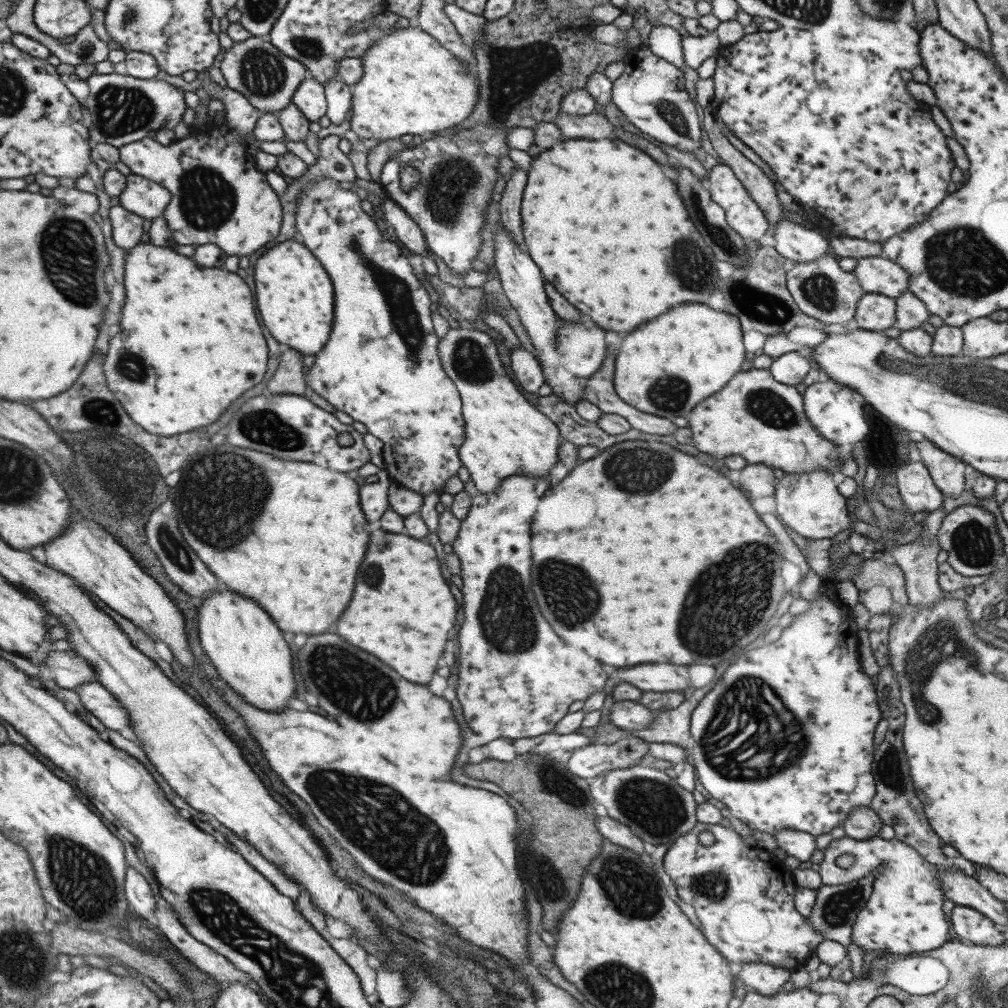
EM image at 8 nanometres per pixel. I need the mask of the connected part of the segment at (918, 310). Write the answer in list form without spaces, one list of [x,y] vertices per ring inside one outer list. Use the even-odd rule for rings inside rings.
[[[906,292],[896,299],[895,327],[900,331],[921,329],[924,322],[929,320],[926,304],[912,292]]]

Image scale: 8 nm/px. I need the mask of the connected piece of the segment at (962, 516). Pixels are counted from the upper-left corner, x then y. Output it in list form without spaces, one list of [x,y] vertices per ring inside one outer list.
[[[962,505],[946,513],[937,538],[941,549],[948,552],[948,563],[964,577],[990,576],[1005,558],[1004,542],[994,522],[994,514],[982,506]]]

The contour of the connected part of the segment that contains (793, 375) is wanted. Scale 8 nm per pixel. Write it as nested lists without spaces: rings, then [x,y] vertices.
[[[794,350],[790,353],[784,353],[783,356],[774,359],[769,372],[778,382],[796,386],[799,382],[803,382],[812,368],[812,362],[800,356]]]

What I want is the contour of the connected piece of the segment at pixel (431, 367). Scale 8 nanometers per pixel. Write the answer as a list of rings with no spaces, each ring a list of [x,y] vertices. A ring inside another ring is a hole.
[[[322,178],[316,184],[312,184],[310,188],[304,188],[300,192],[300,198],[296,200],[296,205],[298,205],[298,212],[296,212],[296,229],[298,229],[298,234],[304,238],[303,244],[306,245],[306,248],[322,263],[324,269],[330,275],[335,291],[335,318],[332,334],[330,334],[326,346],[322,348],[323,350],[316,355],[314,365],[309,368],[309,373],[304,378],[308,386],[324,400],[334,405],[337,410],[349,414],[356,422],[366,425],[369,434],[382,440],[382,455],[384,464],[386,464],[385,471],[392,481],[423,496],[432,493],[440,494],[443,492],[448,478],[456,476],[458,470],[463,466],[458,456],[458,450],[460,450],[462,442],[466,440],[466,424],[464,415],[462,415],[462,399],[460,399],[458,387],[454,385],[454,381],[446,374],[438,355],[438,342],[440,342],[440,339],[434,331],[432,312],[430,311],[434,298],[415,274],[412,265],[408,262],[408,257],[402,254],[400,247],[394,240],[386,239],[382,236],[380,230],[376,227],[376,222],[360,207],[360,203],[361,200],[358,194],[356,194],[356,190],[344,189],[340,182],[334,182],[332,178]]]

